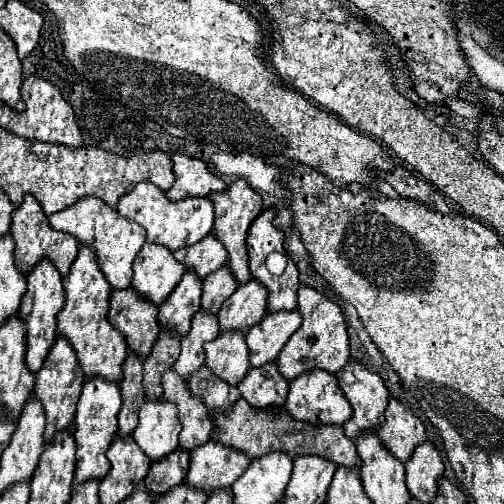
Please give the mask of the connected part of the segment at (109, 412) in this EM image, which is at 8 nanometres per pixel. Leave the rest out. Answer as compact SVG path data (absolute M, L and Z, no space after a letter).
M91 378L85 382L79 404L77 404L77 414L75 414L75 442L79 446L77 454L77 466L75 466L75 486L79 482L87 480L101 480L109 472L109 460L105 456L107 448L111 446L115 434L117 434L117 414L121 410L121 392L119 384L107 382L103 378Z

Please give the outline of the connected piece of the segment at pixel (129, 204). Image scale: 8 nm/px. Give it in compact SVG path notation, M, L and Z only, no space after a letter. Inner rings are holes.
M147 182L137 184L129 194L125 194L119 200L117 212L123 218L143 226L147 232L149 244L165 246L171 252L197 244L213 230L213 206L211 206L209 198L185 198L181 202L171 202L171 200L167 200L163 190L159 190L157 186L147 184Z

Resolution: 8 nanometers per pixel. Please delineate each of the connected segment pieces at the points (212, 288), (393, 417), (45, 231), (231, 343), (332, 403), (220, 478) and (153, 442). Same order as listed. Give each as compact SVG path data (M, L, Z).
M227 266L219 268L215 274L209 274L209 278L203 282L201 310L217 314L223 300L227 300L235 292L235 288L237 288L237 282Z
M395 398L389 400L385 410L387 422L377 428L377 438L383 446L401 462L411 458L413 450L425 440L425 428L417 416L413 416L401 402Z
M31 194L25 196L23 204L13 212L13 224L11 224L11 238L15 242L15 266L19 268L19 272L29 274L29 270L33 270L33 266L41 260L49 260L51 264L55 264L55 268L59 270L61 276L69 274L69 268L73 264L73 260L77 258L77 250L79 244L75 242L75 238L71 234L65 232L55 232L49 222L47 216L43 214L39 202L35 198L31 198Z
M221 332L205 346L205 366L227 384L237 386L249 370L249 350L245 334Z
M311 370L311 372L305 372L299 378L295 378L289 384L289 396L287 396L285 410L295 420L303 420L313 426L329 426L329 424L343 426L353 414L353 408L349 406L345 394L341 392L337 378L325 370Z
M209 440L191 452L191 466L185 482L207 494L225 490L231 488L233 482L247 470L249 462L251 460L243 452Z
M165 400L143 402L139 410L139 426L133 432L137 446L153 460L163 460L177 450L177 436L181 422L177 418L177 406Z

